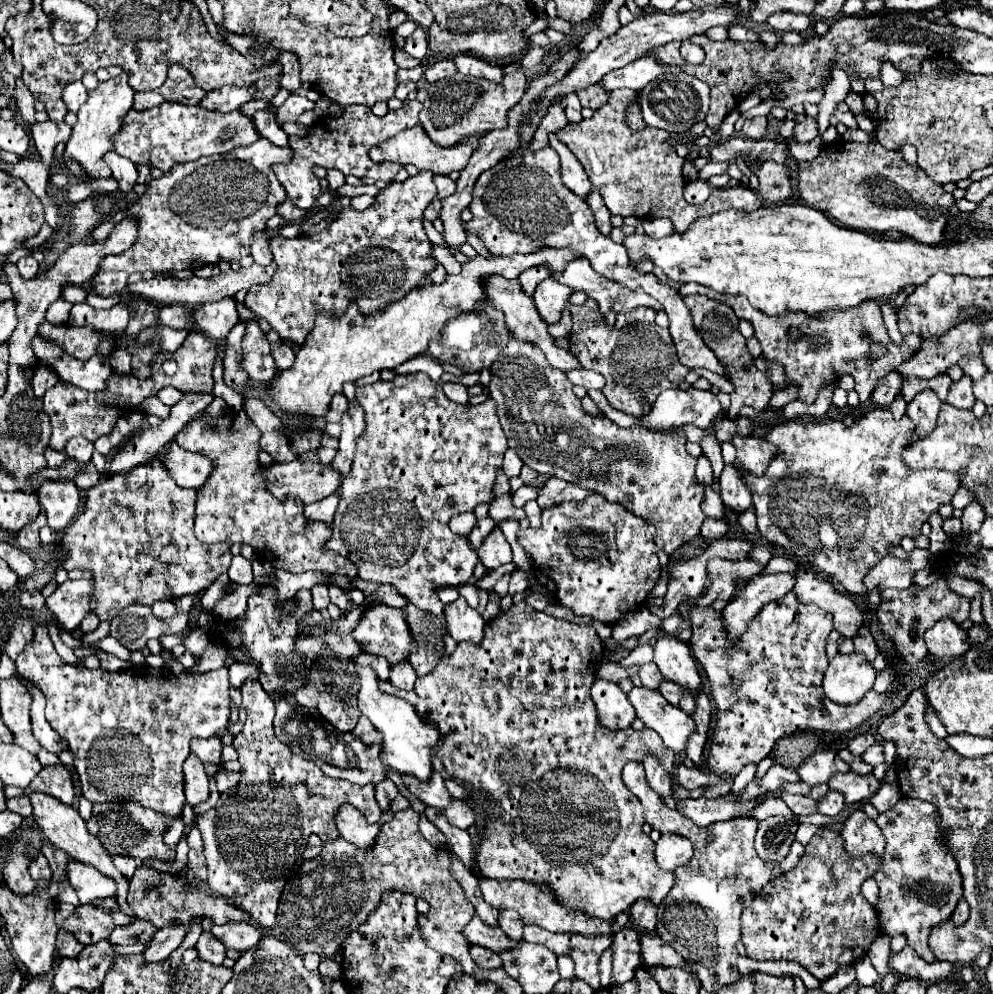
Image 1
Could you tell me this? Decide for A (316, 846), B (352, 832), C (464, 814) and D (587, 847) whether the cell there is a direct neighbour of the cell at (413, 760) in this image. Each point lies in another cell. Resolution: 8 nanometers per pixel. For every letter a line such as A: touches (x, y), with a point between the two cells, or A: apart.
A: apart
B: apart
C: apart
D: touches (433, 726)

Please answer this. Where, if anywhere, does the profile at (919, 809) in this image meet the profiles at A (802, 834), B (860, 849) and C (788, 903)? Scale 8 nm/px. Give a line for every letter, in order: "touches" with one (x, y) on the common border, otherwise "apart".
A: apart
B: touches (882, 835)
C: touches (877, 920)

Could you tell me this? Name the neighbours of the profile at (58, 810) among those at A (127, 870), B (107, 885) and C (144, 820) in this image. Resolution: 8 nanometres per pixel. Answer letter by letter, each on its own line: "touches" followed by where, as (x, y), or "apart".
A: touches (118, 869)
B: touches (98, 871)
C: touches (99, 839)

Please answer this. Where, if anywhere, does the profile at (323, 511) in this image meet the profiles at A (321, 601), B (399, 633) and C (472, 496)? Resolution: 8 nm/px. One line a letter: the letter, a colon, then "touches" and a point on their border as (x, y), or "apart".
A: apart
B: apart
C: touches (336, 508)

